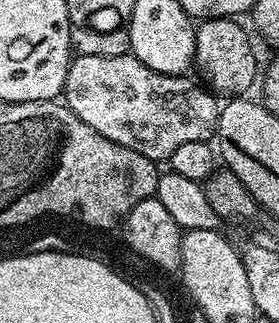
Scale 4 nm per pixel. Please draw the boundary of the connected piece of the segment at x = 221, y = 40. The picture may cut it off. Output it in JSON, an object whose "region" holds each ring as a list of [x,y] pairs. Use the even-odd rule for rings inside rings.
{"region":[[[233,18],[227,19],[208,19],[203,20],[196,27],[195,37],[195,57],[193,59],[196,69],[199,69],[201,80],[217,95],[226,99],[235,98],[247,94],[247,91],[257,82],[260,73],[260,64],[258,65],[250,39],[247,33],[237,24]]]}

